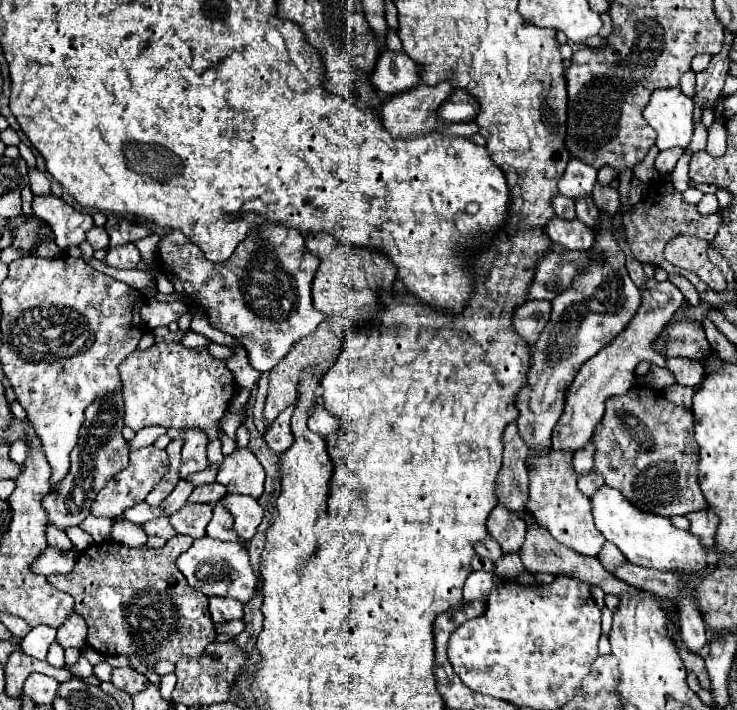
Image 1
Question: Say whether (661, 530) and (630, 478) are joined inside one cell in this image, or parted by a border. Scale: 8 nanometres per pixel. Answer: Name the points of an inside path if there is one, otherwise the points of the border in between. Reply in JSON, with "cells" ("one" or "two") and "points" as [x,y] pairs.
{"cells":"two","points":[[605,484],[608,487],[617,489],[634,507],[641,509],[643,512],[670,518]]}

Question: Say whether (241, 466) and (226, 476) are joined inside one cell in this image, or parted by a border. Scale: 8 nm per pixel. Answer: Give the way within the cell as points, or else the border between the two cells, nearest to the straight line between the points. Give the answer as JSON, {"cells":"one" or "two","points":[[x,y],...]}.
{"cells":"one","points":[[236,475]]}

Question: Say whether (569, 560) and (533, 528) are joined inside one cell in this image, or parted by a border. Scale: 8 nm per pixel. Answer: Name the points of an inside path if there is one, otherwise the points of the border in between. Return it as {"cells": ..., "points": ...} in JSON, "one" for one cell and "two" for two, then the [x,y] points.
{"cells":"one","points":[[550,544]]}

